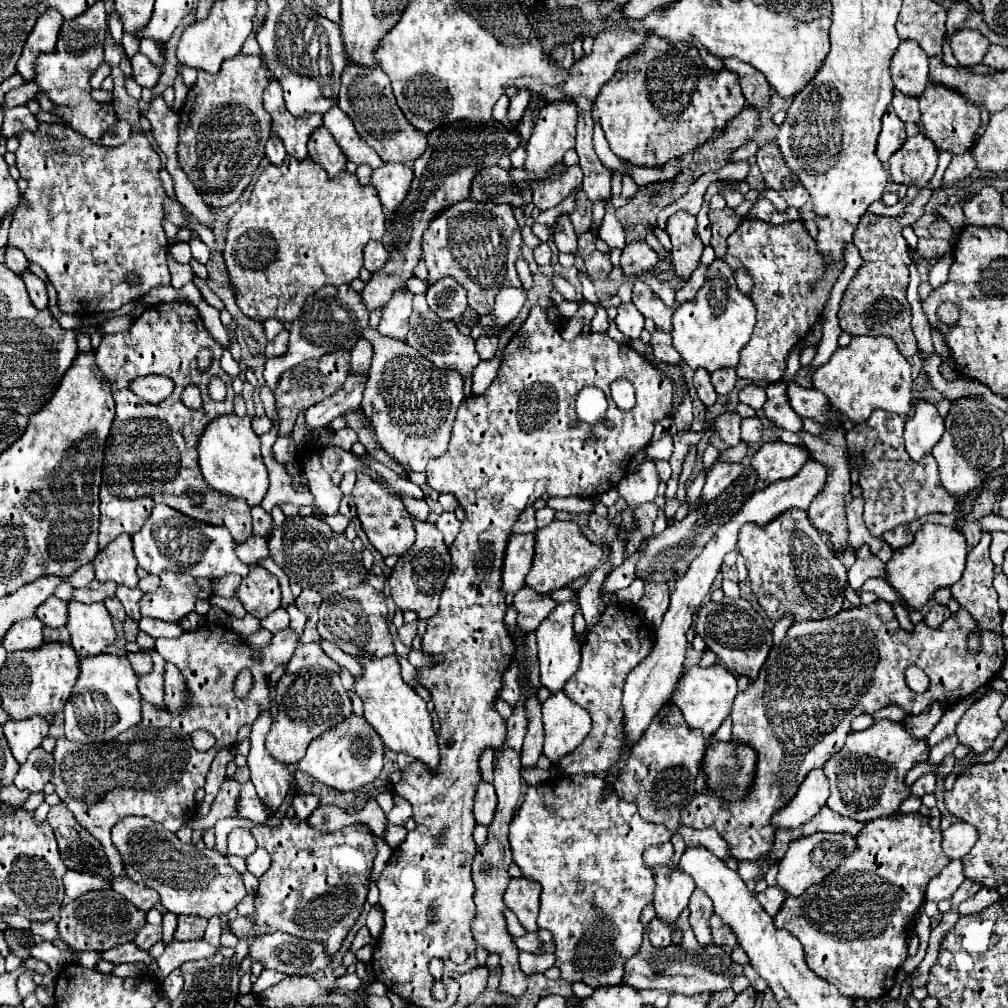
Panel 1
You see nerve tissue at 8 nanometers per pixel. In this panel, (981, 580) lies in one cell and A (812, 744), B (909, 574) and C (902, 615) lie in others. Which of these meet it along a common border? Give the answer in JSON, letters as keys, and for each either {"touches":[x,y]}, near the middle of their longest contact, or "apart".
{"A":{"touches":[971,616]},"B":{"touches":[963,571]},"C":"apart"}

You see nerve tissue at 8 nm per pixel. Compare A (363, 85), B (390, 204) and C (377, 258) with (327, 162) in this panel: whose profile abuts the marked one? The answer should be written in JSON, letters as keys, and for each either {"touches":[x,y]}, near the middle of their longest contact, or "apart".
{"A":"apart","B":"apart","C":"apart"}

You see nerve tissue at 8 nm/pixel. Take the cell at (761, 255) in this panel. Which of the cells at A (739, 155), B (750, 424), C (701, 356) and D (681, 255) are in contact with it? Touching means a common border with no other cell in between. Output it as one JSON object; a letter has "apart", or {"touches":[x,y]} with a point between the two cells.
{"A":"apart","B":"apart","C":{"touches":[752,330]},"D":"apart"}

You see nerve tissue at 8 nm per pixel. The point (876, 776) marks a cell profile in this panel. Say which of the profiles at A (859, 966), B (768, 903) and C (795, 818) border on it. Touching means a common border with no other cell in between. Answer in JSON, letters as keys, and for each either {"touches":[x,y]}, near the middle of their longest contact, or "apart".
{"A":{"touches":[879,817]},"B":"apart","C":{"touches":[828,784]}}

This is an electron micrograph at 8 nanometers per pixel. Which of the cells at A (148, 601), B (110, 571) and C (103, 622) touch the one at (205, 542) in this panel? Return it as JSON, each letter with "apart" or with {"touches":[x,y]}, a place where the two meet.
{"A":{"touches":[186,573]},"B":{"touches":[133,551]},"C":"apart"}

